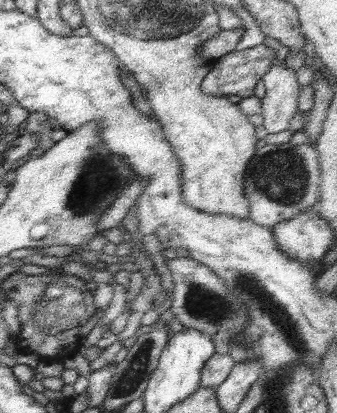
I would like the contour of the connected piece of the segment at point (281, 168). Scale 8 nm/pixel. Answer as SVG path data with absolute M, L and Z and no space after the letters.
M291 142L284 145L262 143L245 172L245 195L250 204L249 219L258 225L272 228L311 209L319 201L319 189L318 151L312 145L294 145Z

